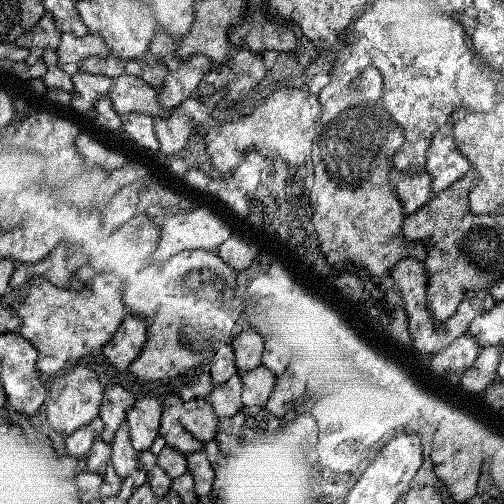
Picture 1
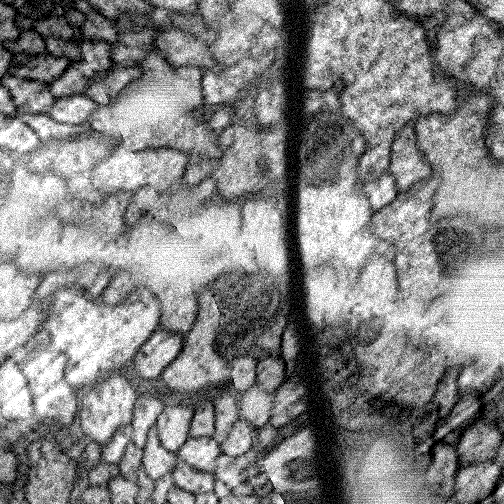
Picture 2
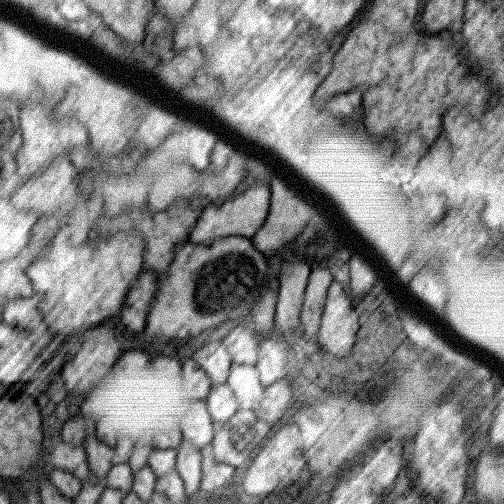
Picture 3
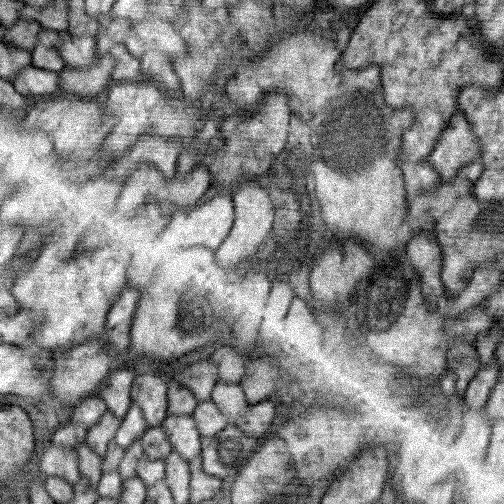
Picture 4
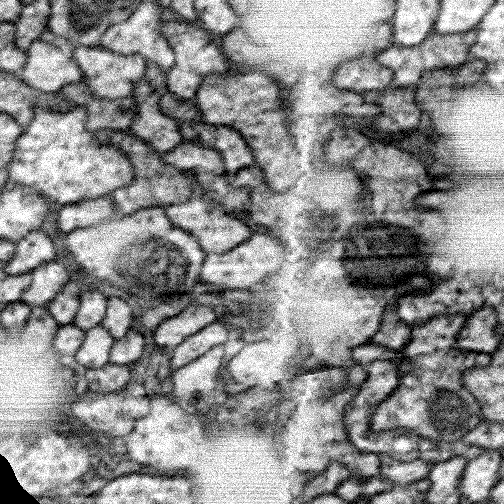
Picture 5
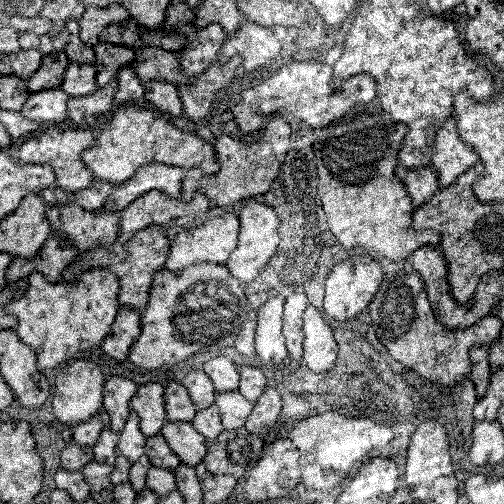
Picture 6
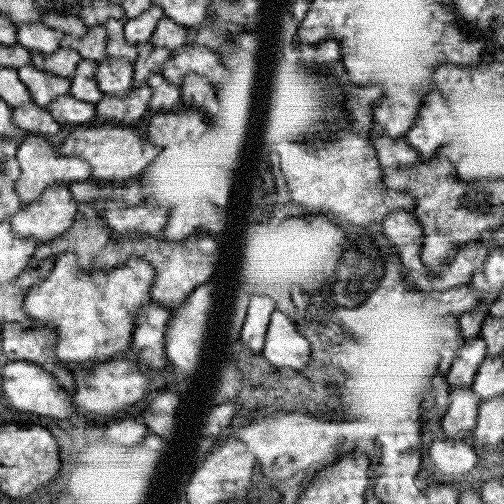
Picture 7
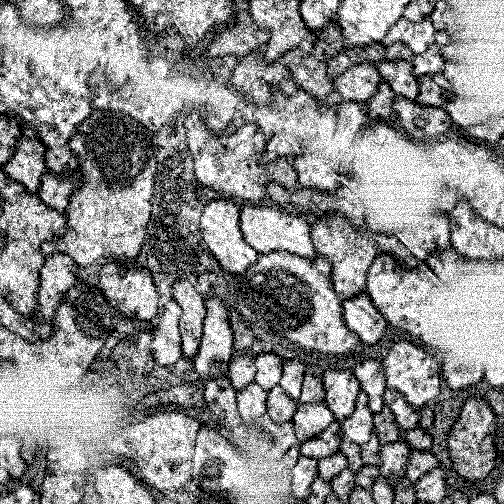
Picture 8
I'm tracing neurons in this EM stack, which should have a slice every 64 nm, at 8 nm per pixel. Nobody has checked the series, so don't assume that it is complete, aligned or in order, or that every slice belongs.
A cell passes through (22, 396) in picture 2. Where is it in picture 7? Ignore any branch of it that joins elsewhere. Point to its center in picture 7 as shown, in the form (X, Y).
(31, 388)

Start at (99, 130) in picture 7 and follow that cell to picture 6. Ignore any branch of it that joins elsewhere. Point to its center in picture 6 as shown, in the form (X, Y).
(61, 148)

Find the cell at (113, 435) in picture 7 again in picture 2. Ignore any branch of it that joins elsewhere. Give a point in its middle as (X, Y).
(113, 454)

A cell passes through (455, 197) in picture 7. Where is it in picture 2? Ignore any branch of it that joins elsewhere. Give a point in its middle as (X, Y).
(433, 258)

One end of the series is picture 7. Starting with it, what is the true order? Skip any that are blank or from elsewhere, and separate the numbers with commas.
7, 4, 3, 5, 6, 1, 8, 2

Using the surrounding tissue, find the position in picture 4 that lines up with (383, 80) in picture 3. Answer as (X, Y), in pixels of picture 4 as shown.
(399, 60)

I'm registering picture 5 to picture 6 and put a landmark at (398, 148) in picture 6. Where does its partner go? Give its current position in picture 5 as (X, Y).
(403, 295)

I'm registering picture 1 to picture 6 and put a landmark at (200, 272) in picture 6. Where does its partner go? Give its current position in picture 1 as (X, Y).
(191, 256)

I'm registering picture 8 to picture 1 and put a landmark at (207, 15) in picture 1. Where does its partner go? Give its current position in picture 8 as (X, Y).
(289, 7)

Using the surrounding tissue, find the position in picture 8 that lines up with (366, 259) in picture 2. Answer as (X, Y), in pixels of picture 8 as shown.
(72, 261)

